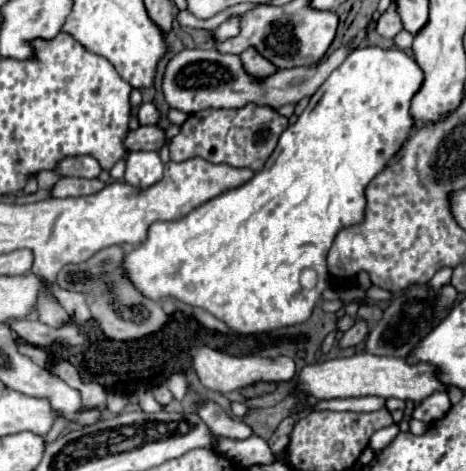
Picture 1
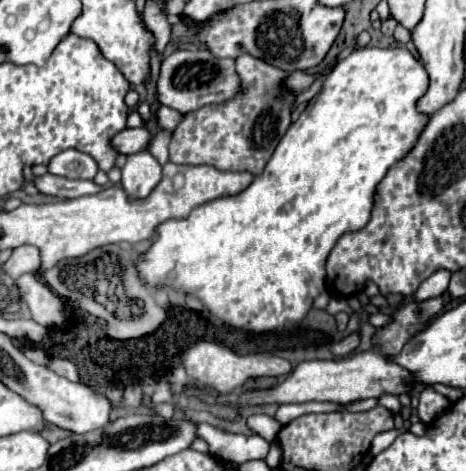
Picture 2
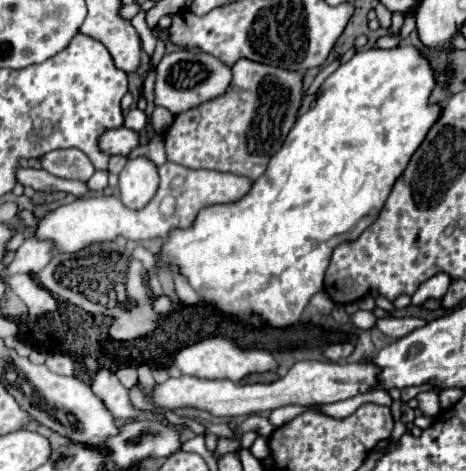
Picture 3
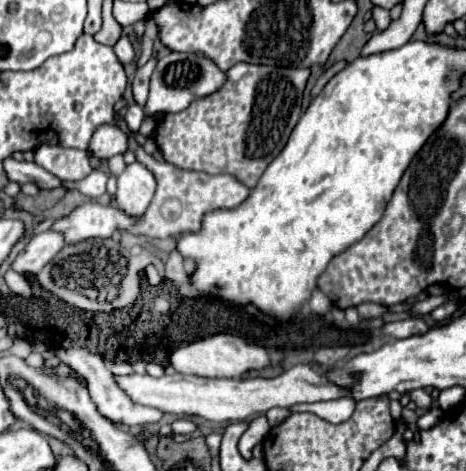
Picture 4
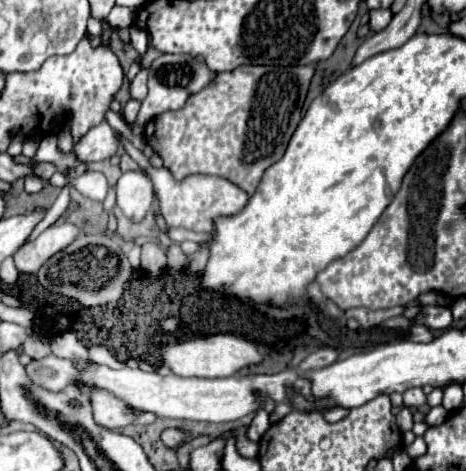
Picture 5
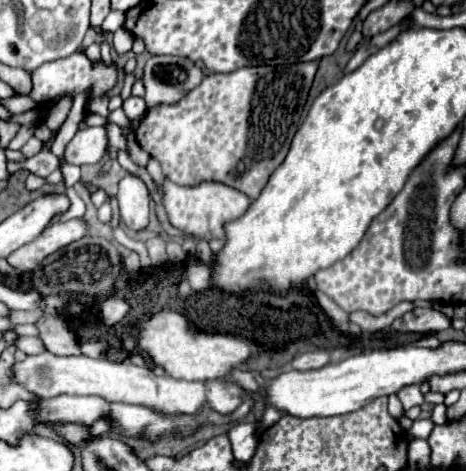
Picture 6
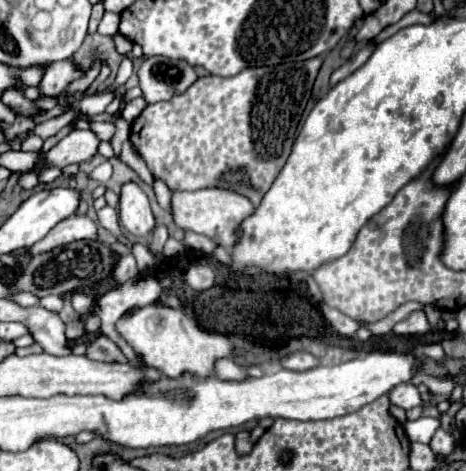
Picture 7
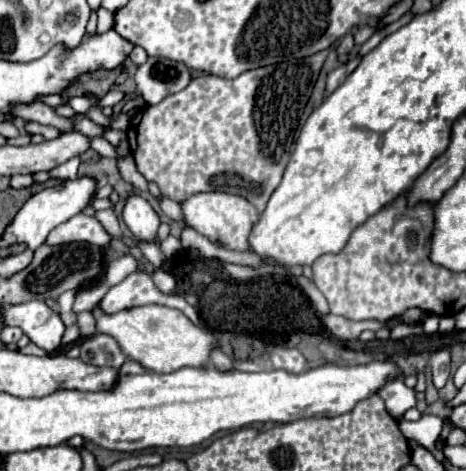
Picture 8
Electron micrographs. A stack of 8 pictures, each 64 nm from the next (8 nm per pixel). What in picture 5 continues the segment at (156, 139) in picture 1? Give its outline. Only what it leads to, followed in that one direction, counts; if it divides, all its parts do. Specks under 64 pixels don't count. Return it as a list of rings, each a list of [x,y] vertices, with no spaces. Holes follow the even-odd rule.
[[[108,122],[98,124],[96,128],[90,128],[86,136],[78,144],[74,144],[74,152],[84,162],[98,162],[112,158],[120,148],[118,134],[110,128]]]

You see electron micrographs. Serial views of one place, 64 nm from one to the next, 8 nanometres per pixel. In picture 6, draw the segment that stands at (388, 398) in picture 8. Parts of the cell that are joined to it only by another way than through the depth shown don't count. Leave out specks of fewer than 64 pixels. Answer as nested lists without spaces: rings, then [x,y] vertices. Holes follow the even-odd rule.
[[[412,384],[412,386],[408,386],[408,388],[402,388],[402,390],[398,392],[398,398],[400,398],[404,410],[410,410],[412,406],[420,406],[420,404],[424,402],[424,394],[420,392],[420,388],[418,388],[416,384]]]

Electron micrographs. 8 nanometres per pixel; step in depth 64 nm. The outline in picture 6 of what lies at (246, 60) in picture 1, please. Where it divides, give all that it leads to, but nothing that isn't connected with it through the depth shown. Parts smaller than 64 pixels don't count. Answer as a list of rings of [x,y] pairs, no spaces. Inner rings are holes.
[[[314,60],[292,64],[290,72],[280,72],[272,66],[246,66],[228,74],[208,74],[202,84],[188,92],[176,106],[160,104],[148,110],[146,118],[136,130],[136,140],[140,148],[144,148],[162,164],[164,174],[172,182],[192,186],[204,180],[216,180],[244,192],[248,198],[254,200],[268,182],[272,170],[282,164],[288,154],[316,68],[318,62]]]

